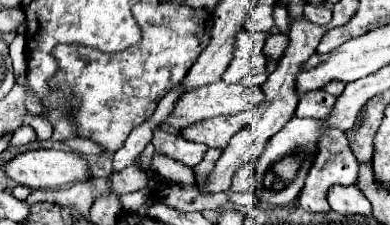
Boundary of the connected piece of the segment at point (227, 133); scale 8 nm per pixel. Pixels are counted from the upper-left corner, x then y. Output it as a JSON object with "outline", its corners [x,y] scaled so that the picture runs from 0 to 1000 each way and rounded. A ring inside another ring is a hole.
{"outline":[[[610,502],[600,520],[544,520],[523,547],[492,547],[492,564],[467,582],[482,627],[513,627],[533,653],[579,653],[595,600],[626,573],[636,547],[636,502]]]}

